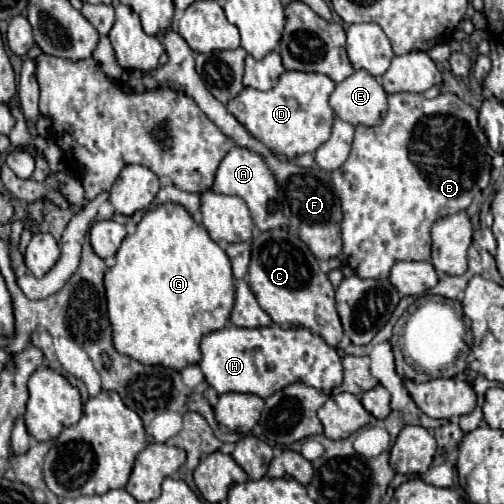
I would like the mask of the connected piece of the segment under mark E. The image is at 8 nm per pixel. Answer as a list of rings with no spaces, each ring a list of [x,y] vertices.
[[[365,69],[355,71],[337,83],[329,97],[329,105],[339,119],[351,125],[379,125],[387,109],[387,93]]]

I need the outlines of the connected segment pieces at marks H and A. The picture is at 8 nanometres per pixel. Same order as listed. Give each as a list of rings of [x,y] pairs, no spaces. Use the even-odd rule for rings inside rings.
[[[227,325],[203,337],[201,353],[203,359],[199,367],[217,393],[253,393],[265,399],[301,379],[329,395],[331,389],[343,381],[337,349],[331,349],[319,335],[311,335],[309,329],[281,329],[279,325],[241,329]]]
[[[233,147],[225,155],[225,159],[221,161],[221,165],[217,169],[217,175],[215,175],[215,183],[213,183],[211,189],[215,193],[241,197],[247,203],[247,207],[251,211],[251,217],[253,217],[259,231],[285,227],[285,217],[281,213],[281,199],[279,199],[275,175],[271,173],[271,169],[267,167],[265,159],[259,153],[255,153],[251,149],[245,149],[245,147]]]

